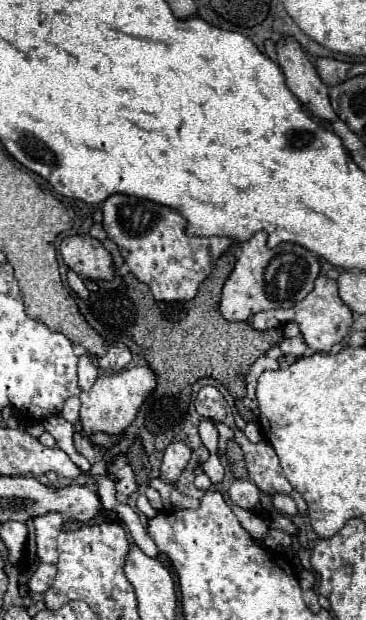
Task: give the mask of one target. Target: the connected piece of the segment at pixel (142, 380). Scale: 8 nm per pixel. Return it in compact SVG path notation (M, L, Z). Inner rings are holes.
M127 367L117 373L101 373L93 387L89 391L83 391L79 395L81 399L81 411L79 421L85 435L93 435L97 431L105 431L111 435L123 433L137 417L143 401L151 395L155 389L155 373L151 367Z

